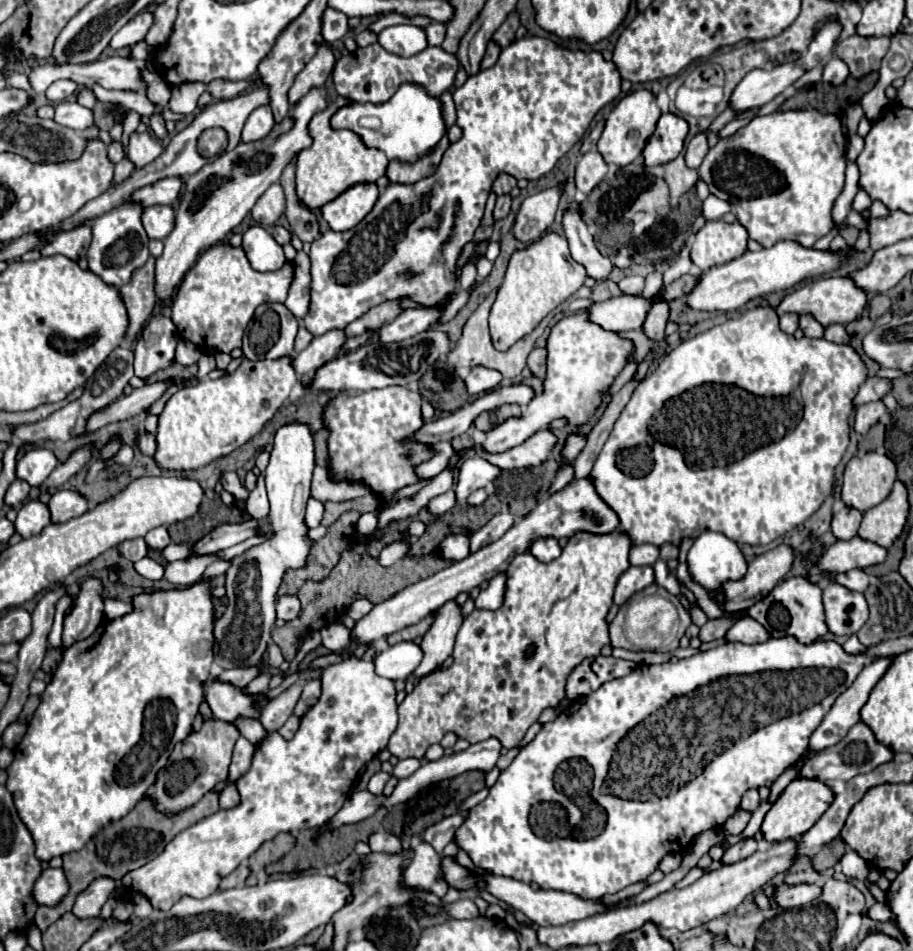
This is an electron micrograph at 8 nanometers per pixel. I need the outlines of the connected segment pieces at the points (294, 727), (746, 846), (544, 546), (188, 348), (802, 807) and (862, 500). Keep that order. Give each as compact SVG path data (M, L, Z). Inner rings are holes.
M292 715L292 717L284 723L284 727L282 727L278 733L280 733L284 739L290 739L290 737L298 731L298 725L300 725L300 719L298 719L296 715Z
M754 837L742 839L742 841L738 841L736 845L732 845L730 849L726 849L726 851L724 851L722 861L724 861L726 865L732 865L732 863L736 863L736 861L742 861L742 859L750 857L756 849L758 849L758 843L756 843L756 839L754 839Z
M544 537L544 541L536 541L536 545L532 545L532 555L542 563L554 561L560 557L560 551L560 543L554 537Z
M184 339L178 341L178 347L176 347L176 363L194 365L194 363L198 363L200 355L202 355L202 351L196 345L192 345L192 341L184 341Z
M796 777L778 797L778 801L772 805L772 809L766 813L764 823L762 823L762 833L766 841L784 841L784 839L796 839L802 833L806 833L830 807L834 801L834 791L822 781L816 779L804 779Z
M872 451L846 463L840 497L848 507L854 507L864 513L866 509L882 503L888 497L894 481L894 461L886 455L878 455Z

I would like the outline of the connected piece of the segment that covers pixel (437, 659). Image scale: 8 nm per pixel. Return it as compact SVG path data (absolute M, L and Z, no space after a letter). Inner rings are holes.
M456 599L446 601L440 609L436 609L432 613L432 617L434 617L434 621L432 621L428 633L424 633L424 637L420 641L424 659L416 667L416 673L412 673L414 679L426 677L428 673L442 667L442 663L452 655L456 633L464 621L462 607L456 603Z

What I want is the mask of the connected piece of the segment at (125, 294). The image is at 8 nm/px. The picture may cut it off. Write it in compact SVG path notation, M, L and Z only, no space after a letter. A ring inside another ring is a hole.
M150 259L132 273L130 283L120 287L120 295L126 303L130 325L128 325L128 341L134 341L142 331L144 323L152 317L156 307L156 259Z

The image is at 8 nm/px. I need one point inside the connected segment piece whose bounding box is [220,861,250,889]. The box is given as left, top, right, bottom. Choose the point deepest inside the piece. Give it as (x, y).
(236, 879)

